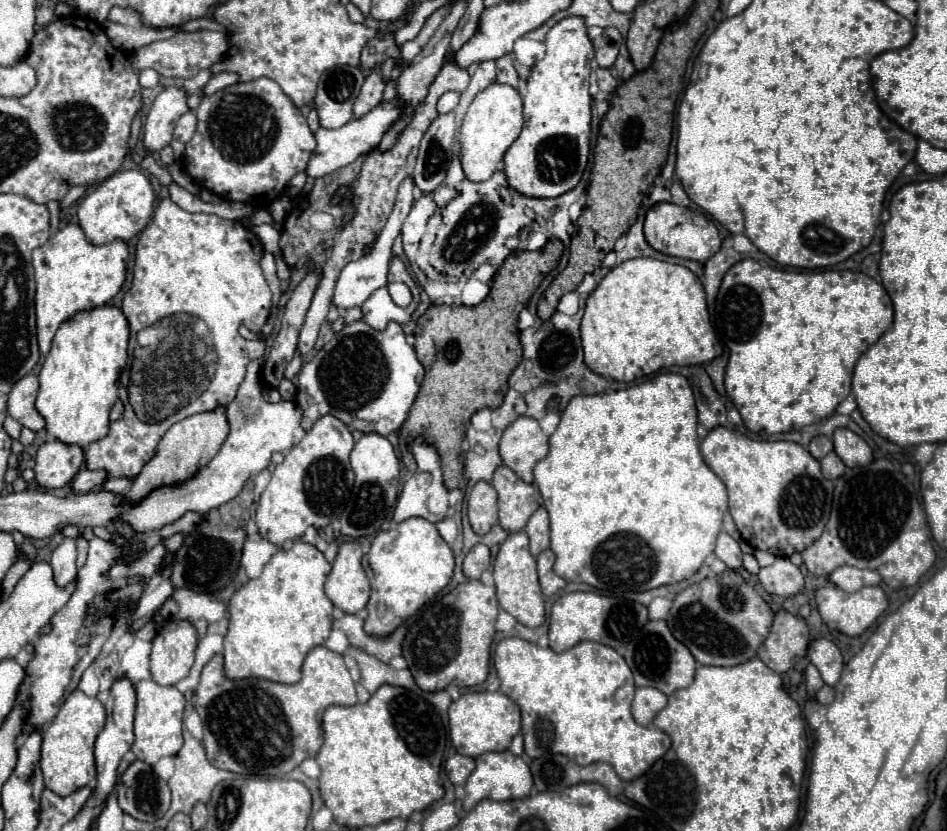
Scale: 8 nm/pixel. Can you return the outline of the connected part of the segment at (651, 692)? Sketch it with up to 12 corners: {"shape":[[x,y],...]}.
{"shape":[[638,688],[632,716],[638,724],[652,724],[666,706],[658,688]]}

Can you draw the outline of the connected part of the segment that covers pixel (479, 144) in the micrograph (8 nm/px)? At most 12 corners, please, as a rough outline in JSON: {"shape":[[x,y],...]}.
{"shape":[[492,84],[470,104],[460,160],[488,180],[522,130],[522,98]]}

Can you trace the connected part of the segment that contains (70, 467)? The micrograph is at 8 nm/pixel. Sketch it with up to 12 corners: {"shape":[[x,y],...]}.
{"shape":[[46,442],[36,454],[36,484],[64,488],[82,466],[80,446]]}

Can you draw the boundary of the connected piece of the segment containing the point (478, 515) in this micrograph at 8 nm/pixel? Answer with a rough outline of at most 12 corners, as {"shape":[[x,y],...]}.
{"shape":[[478,482],[468,498],[476,534],[498,522],[498,496],[491,482]]}

